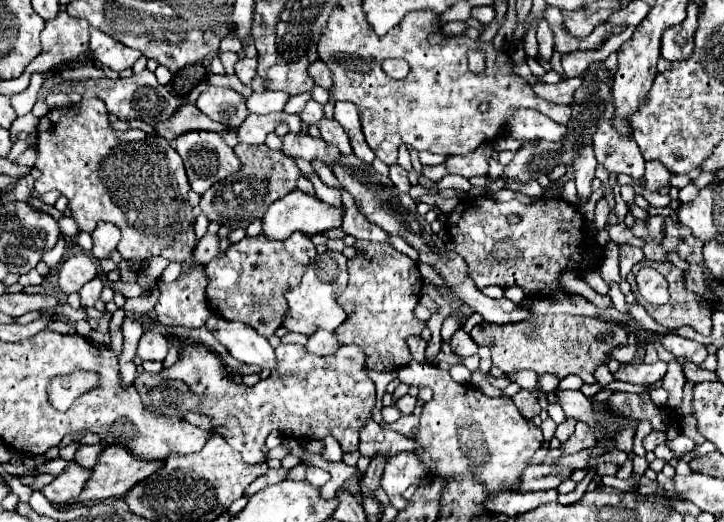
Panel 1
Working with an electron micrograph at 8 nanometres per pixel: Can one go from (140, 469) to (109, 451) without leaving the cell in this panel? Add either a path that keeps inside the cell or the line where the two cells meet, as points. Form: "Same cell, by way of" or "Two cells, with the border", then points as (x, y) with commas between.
Same cell, by way of (138, 474)

